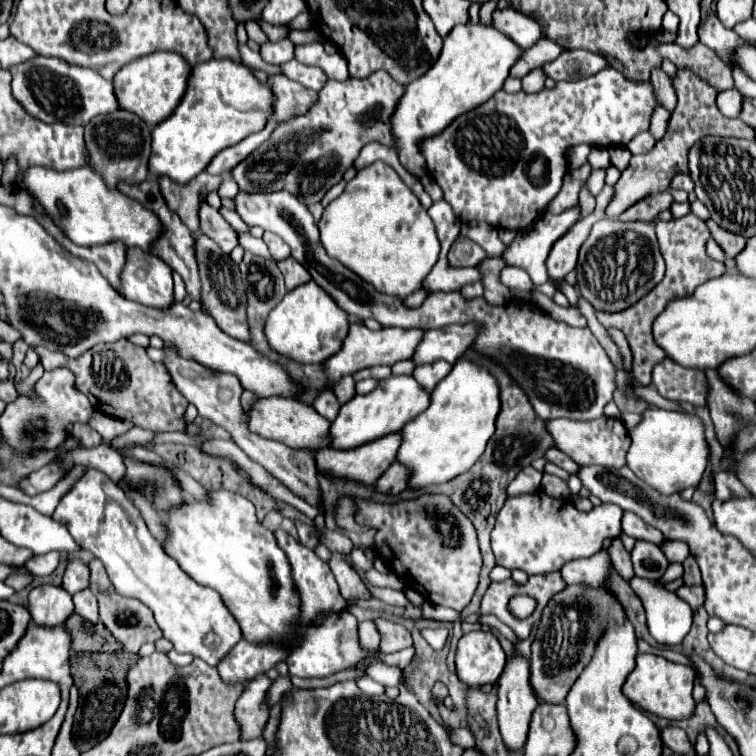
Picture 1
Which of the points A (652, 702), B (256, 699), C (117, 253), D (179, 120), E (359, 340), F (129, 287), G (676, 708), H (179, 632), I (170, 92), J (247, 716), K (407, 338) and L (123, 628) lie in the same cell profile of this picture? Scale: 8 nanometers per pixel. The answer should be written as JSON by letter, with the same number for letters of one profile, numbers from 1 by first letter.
{"A":1,"B":2,"C":3,"D":4,"E":5,"F":6,"G":1,"H":7,"I":8,"J":2,"K":5,"L":9}

